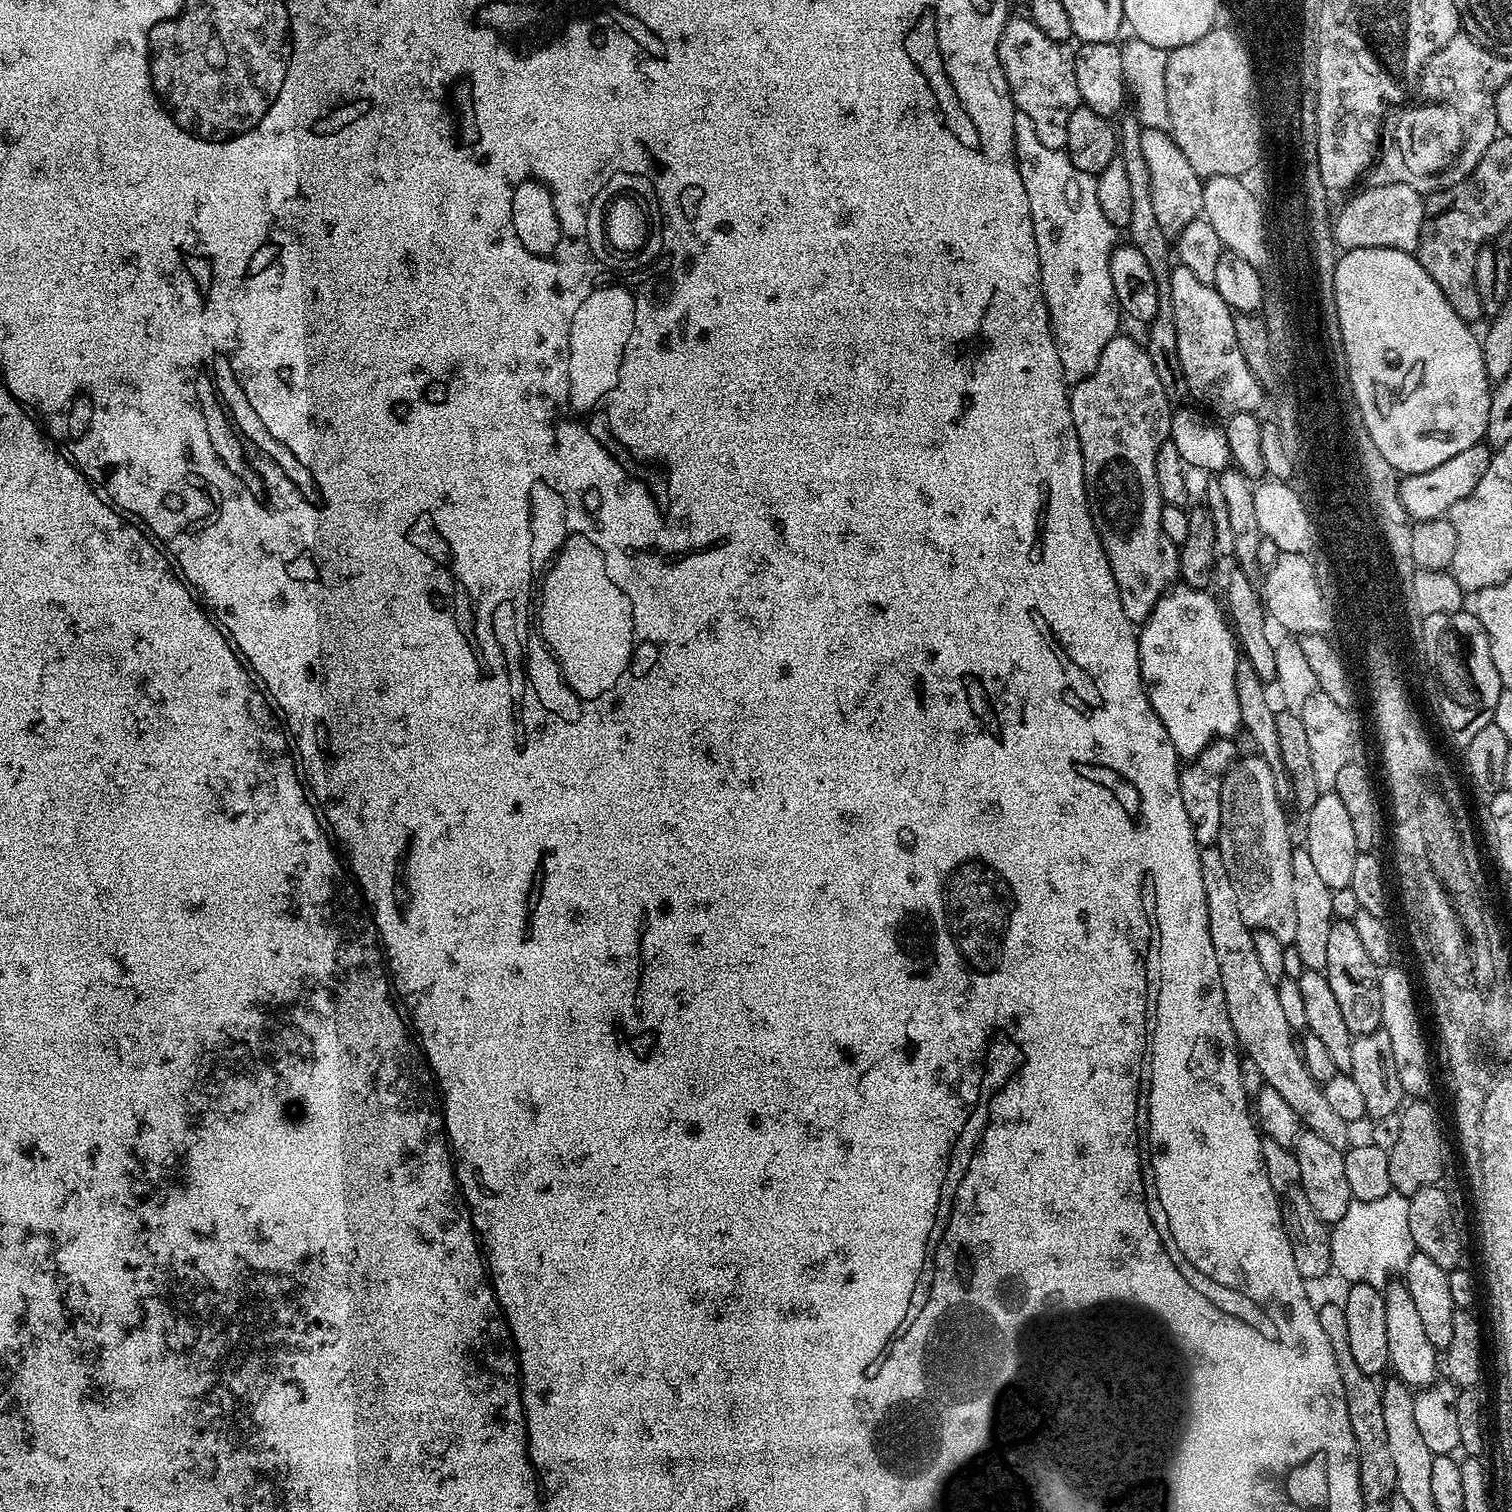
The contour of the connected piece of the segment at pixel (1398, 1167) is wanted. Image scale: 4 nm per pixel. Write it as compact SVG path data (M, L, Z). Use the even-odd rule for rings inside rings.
M1416 1098L1403 1105L1399 1113L1399 1139L1388 1154L1393 1189L1407 1198L1426 1186L1440 1184L1440 1175L1444 1172L1444 1132L1440 1129L1440 1120L1436 1117L1435 1110L1428 1102L1427 1099Z

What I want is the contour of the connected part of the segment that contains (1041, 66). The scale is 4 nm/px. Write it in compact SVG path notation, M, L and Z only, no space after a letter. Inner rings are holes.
M1009 19L998 42L1000 68L1012 92L1016 111L1034 122L1039 140L1050 150L1066 149L1066 128L1073 110L1081 107L1078 78L1074 74L1074 52L1067 43L1048 38L1031 19Z

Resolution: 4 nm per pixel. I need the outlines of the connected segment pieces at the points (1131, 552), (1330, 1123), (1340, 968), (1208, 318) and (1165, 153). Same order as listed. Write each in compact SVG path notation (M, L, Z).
M1117 334L1110 342L1106 342L1106 350L1102 350L1102 358L1098 358L1098 366L1094 366L1094 374L1090 374L1085 380L1075 381L1070 395L1072 397L1072 417L1084 462L1084 489L1088 491L1088 507L1092 509L1092 521L1096 523L1096 533L1100 536L1104 553L1110 562L1110 570L1116 579L1116 585L1122 598L1122 610L1126 610L1126 618L1130 618L1133 624L1140 626L1148 619L1148 615L1154 610L1154 606L1164 596L1164 593L1177 583L1180 575L1178 545L1170 542L1170 538L1166 538L1166 534L1162 530L1162 510L1165 503L1158 490L1158 470L1156 469L1158 446L1162 446L1162 442L1170 439L1174 408L1166 394L1164 383L1158 378L1158 370L1154 366L1152 355L1149 354L1147 347L1141 341L1139 344L1138 341L1131 340L1130 337L1124 335Z
M1219 847L1203 849L1200 861L1202 862L1202 886L1206 889L1210 942L1214 942L1214 954L1218 954L1218 970L1222 974L1224 1001L1226 1010L1230 1014L1230 1022L1234 1026L1237 1045L1242 1049L1244 1056L1254 1058L1258 1070L1262 1070L1265 1085L1278 1090L1278 1095L1294 1109L1294 1114L1298 1114L1301 1125L1307 1131L1318 1134L1318 1138L1326 1138L1326 1142L1330 1142L1330 1146L1341 1150L1347 1149L1350 1144L1350 1139L1348 1140L1349 1121L1338 1118L1338 1113L1330 1107L1330 1102L1326 1102L1323 1087L1317 1084L1315 1078L1306 1070L1304 1059L1298 1058L1293 1049L1296 1038L1294 1029L1290 1026L1290 1022L1286 1022L1286 1013L1283 1012L1282 1005L1278 1003L1276 985L1270 982L1270 978L1266 978L1266 974L1262 970L1262 962L1254 951L1253 929L1248 928L1246 922L1242 922L1242 914L1238 911L1238 894L1230 882L1230 874L1226 874L1226 862L1222 862Z
M1333 919L1330 926L1330 939L1326 945L1326 975L1334 999L1342 1009L1342 1019L1350 1026L1353 1037L1370 1034L1382 1025L1382 990L1380 989L1381 969L1370 962L1370 954L1362 947L1358 930L1354 930L1351 919Z
M1177 263L1166 283L1172 295L1171 313L1178 334L1176 349L1187 391L1191 395L1193 392L1205 409L1213 408L1208 410L1220 418L1256 412L1259 404L1265 403L1266 397L1242 356L1232 309L1220 297L1215 286L1200 281L1185 264Z
M1144 128L1141 131L1142 155L1150 170L1150 190L1154 202L1154 214L1164 231L1179 234L1183 228L1197 219L1204 210L1204 185L1202 178L1190 166L1186 154L1176 145L1176 141L1163 128Z

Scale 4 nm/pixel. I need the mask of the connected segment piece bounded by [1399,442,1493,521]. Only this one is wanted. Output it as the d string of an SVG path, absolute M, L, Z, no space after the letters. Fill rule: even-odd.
M1481 442L1470 446L1470 450L1462 450L1462 454L1450 458L1450 462L1434 466L1434 470L1413 476L1405 475L1399 481L1399 492L1401 504L1408 517L1413 521L1447 517L1452 507L1470 495L1474 486L1478 486L1482 474L1486 474L1490 466L1492 454L1493 449L1487 443Z

